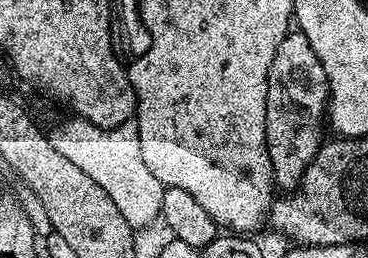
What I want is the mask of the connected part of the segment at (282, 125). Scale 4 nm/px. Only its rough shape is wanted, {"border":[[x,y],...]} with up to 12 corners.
{"border":[[299,30],[267,82],[273,183],[296,190],[321,148],[327,74]]}

